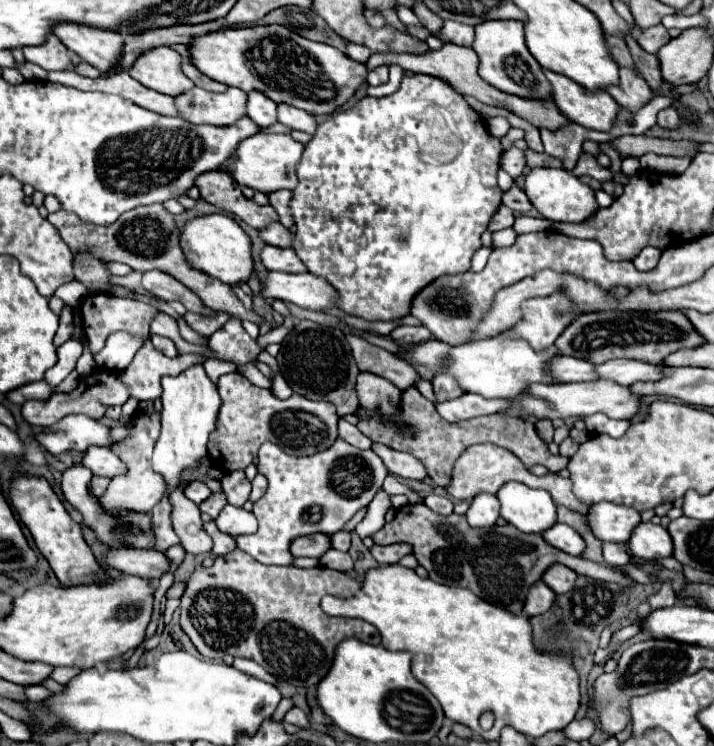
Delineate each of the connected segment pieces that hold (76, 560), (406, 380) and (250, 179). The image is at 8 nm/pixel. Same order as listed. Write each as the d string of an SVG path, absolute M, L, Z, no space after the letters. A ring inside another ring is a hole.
M34 476L14 478L12 486L10 486L10 500L12 500L20 520L32 532L32 538L34 538L38 550L46 556L46 560L50 562L50 566L62 586L70 588L70 586L92 584L92 582L102 584L102 582L110 580L110 576L100 566L100 562L94 558L90 546L82 538L80 524L76 524L70 518L64 504L60 502L60 498L54 494L54 490L50 488L50 484L44 478L34 478Z
M346 334L346 340L352 348L354 360L356 360L360 370L378 374L378 376L390 380L400 390L406 390L406 388L414 386L414 382L420 378L404 360L396 358L394 354L390 354L384 348L378 348L378 346L370 344L362 336Z
M254 134L236 148L236 164L230 168L234 180L242 186L250 186L254 190L260 190L264 194L272 194L276 190L294 190L298 184L296 178L296 166L302 158L304 144L292 140L288 134Z

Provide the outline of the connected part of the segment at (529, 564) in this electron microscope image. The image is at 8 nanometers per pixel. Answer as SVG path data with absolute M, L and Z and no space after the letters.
M406 504L396 510L392 522L386 522L374 536L374 544L396 544L408 542L414 546L414 556L418 558L420 566L428 570L428 576L446 586L462 586L472 590L482 600L504 608L512 614L522 614L524 600L528 596L528 588L542 578L542 574L552 564L564 564L572 568L576 574L590 576L594 580L604 582L618 582L630 584L632 580L626 578L620 568L610 564L598 564L584 560L580 556L568 556L558 548L548 546L540 534L524 534L512 524L506 526L492 526L488 530L470 528L466 516L450 514L440 516L432 512L426 504Z

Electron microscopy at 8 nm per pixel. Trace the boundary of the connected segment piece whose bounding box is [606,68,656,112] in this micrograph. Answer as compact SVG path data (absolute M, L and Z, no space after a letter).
M620 68L620 84L608 88L606 92L628 112L638 112L656 96L652 88L648 88L646 80L628 68Z

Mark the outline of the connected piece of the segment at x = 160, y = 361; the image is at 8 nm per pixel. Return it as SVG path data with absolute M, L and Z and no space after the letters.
M146 342L130 362L130 366L120 374L120 378L130 386L130 396L136 400L156 400L162 394L160 378L164 374L180 374L190 368L196 360L204 362L204 356L186 354L176 358L166 358L150 342Z

